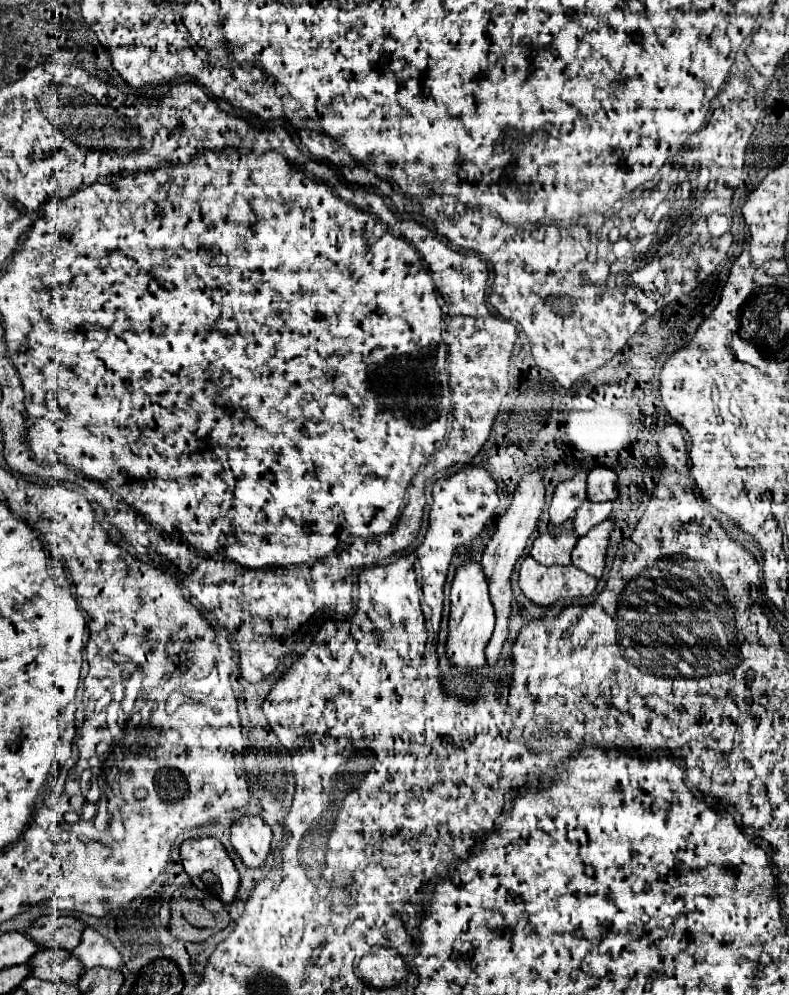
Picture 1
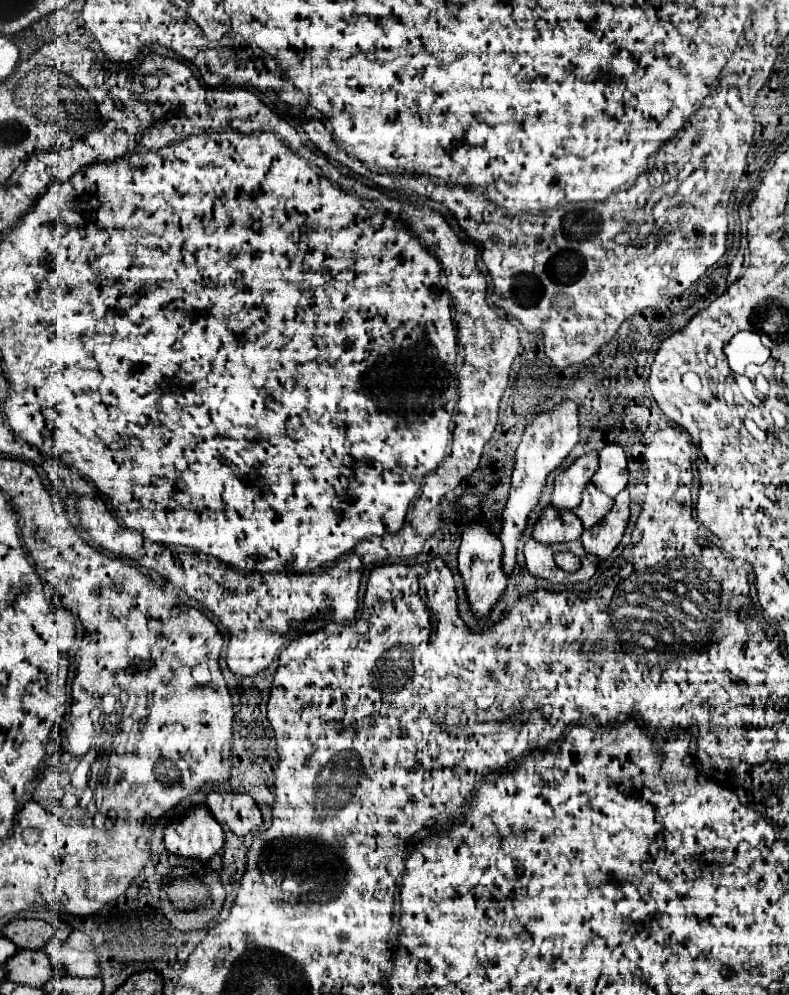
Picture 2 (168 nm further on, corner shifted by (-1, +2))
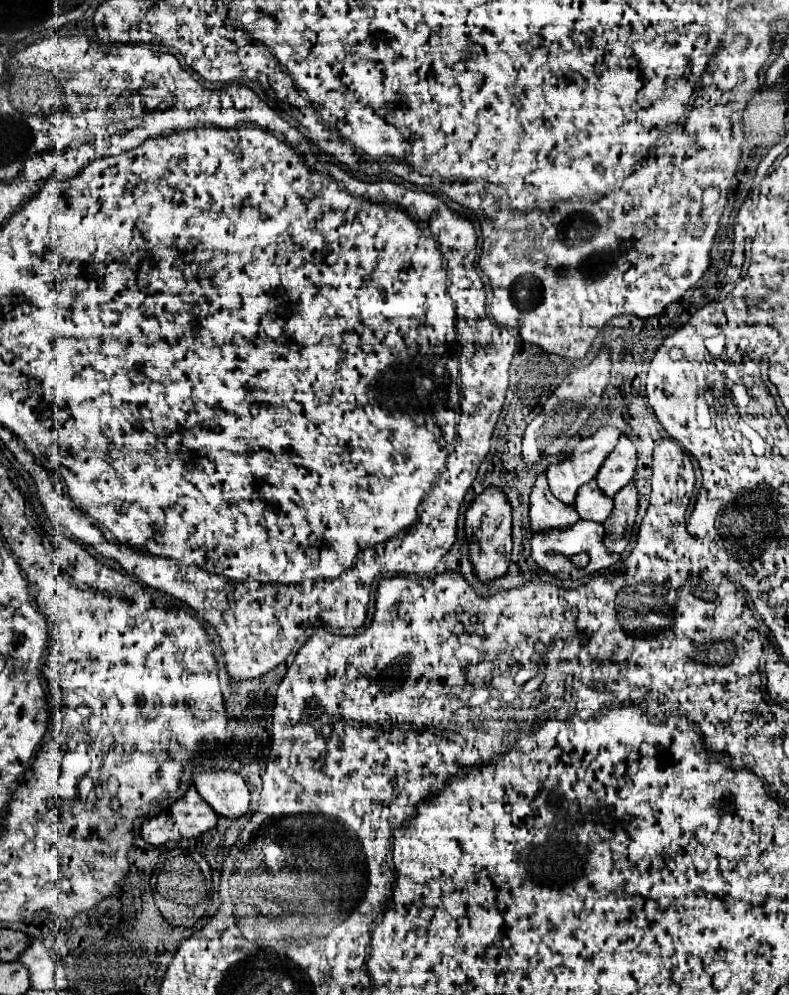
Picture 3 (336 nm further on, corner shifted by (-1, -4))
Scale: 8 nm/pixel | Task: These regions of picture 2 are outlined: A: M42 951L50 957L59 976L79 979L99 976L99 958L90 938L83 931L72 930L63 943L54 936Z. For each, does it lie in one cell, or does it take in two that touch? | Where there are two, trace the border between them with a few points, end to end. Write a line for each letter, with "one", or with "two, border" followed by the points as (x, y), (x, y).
A: one

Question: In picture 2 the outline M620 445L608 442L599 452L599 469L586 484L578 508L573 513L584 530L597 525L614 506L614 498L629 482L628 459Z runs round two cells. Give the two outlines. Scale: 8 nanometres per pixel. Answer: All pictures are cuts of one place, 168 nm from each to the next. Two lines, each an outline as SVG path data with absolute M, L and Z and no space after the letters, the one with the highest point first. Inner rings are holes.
M608 442L599 452L599 469L591 482L608 497L617 497L629 482L628 459L620 445Z
M589 482L582 493L578 508L574 508L573 513L581 521L584 530L590 529L602 521L606 513L610 512L611 506L614 506L614 502L613 497L606 496L592 482Z

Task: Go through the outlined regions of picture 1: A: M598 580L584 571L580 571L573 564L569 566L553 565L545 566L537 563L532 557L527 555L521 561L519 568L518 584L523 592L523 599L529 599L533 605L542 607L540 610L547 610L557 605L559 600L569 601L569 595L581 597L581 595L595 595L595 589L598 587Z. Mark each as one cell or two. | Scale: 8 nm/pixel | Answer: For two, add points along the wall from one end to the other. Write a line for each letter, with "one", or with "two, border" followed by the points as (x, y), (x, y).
A: one

